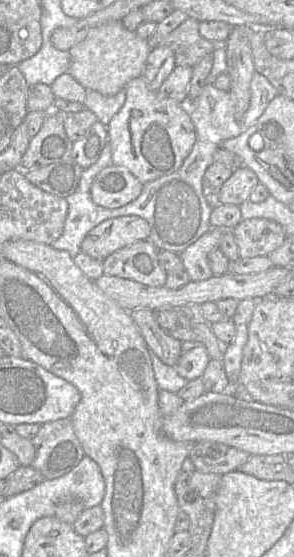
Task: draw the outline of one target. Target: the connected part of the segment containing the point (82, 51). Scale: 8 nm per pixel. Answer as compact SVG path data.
M114 21L90 30L84 40L68 50L68 73L85 89L113 96L124 89L130 80L142 75L150 51L146 39L138 36L135 31L127 30L121 21Z

